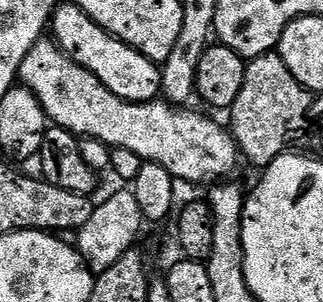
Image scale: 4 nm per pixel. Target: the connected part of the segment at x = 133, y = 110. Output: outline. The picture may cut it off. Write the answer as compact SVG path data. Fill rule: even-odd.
M41 38L32 47L30 54L20 67L18 77L23 87L31 90L38 98L38 102L44 108L49 121L55 127L64 128L77 138L97 140L107 144L109 148L125 148L134 150L149 164L162 166L177 181L185 180L188 184L215 185L217 182L227 181L236 172L236 167L242 164L240 149L236 146L236 140L227 127L215 124L208 116L199 116L196 112L187 112L184 106L173 106L167 102L153 102L150 104L135 104L129 100L118 98L90 70L86 70L81 64L73 64L68 53L60 49L60 45L52 38Z

